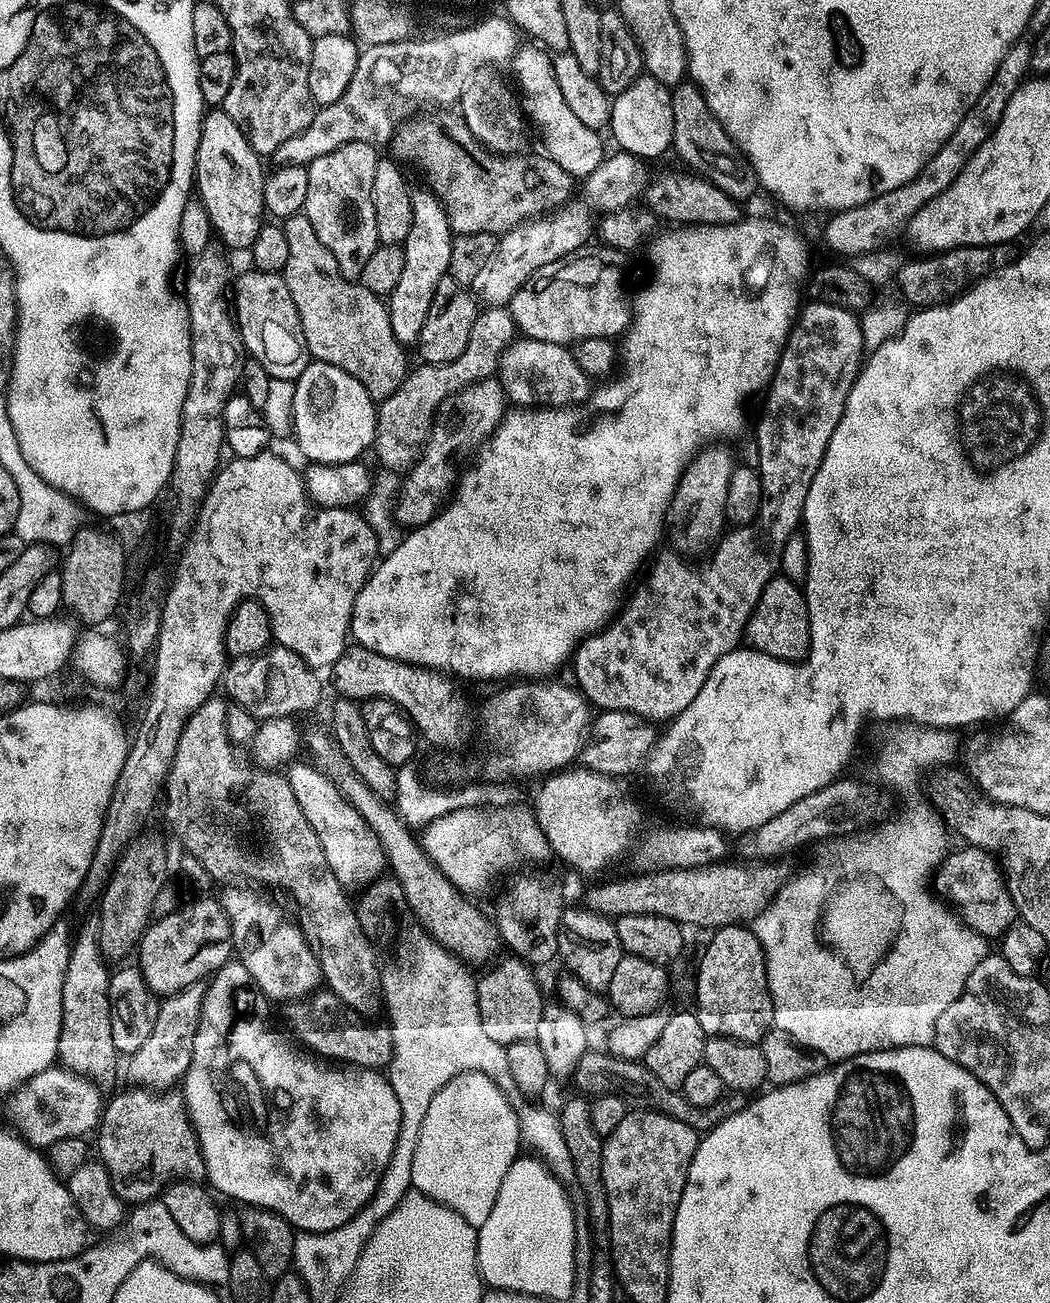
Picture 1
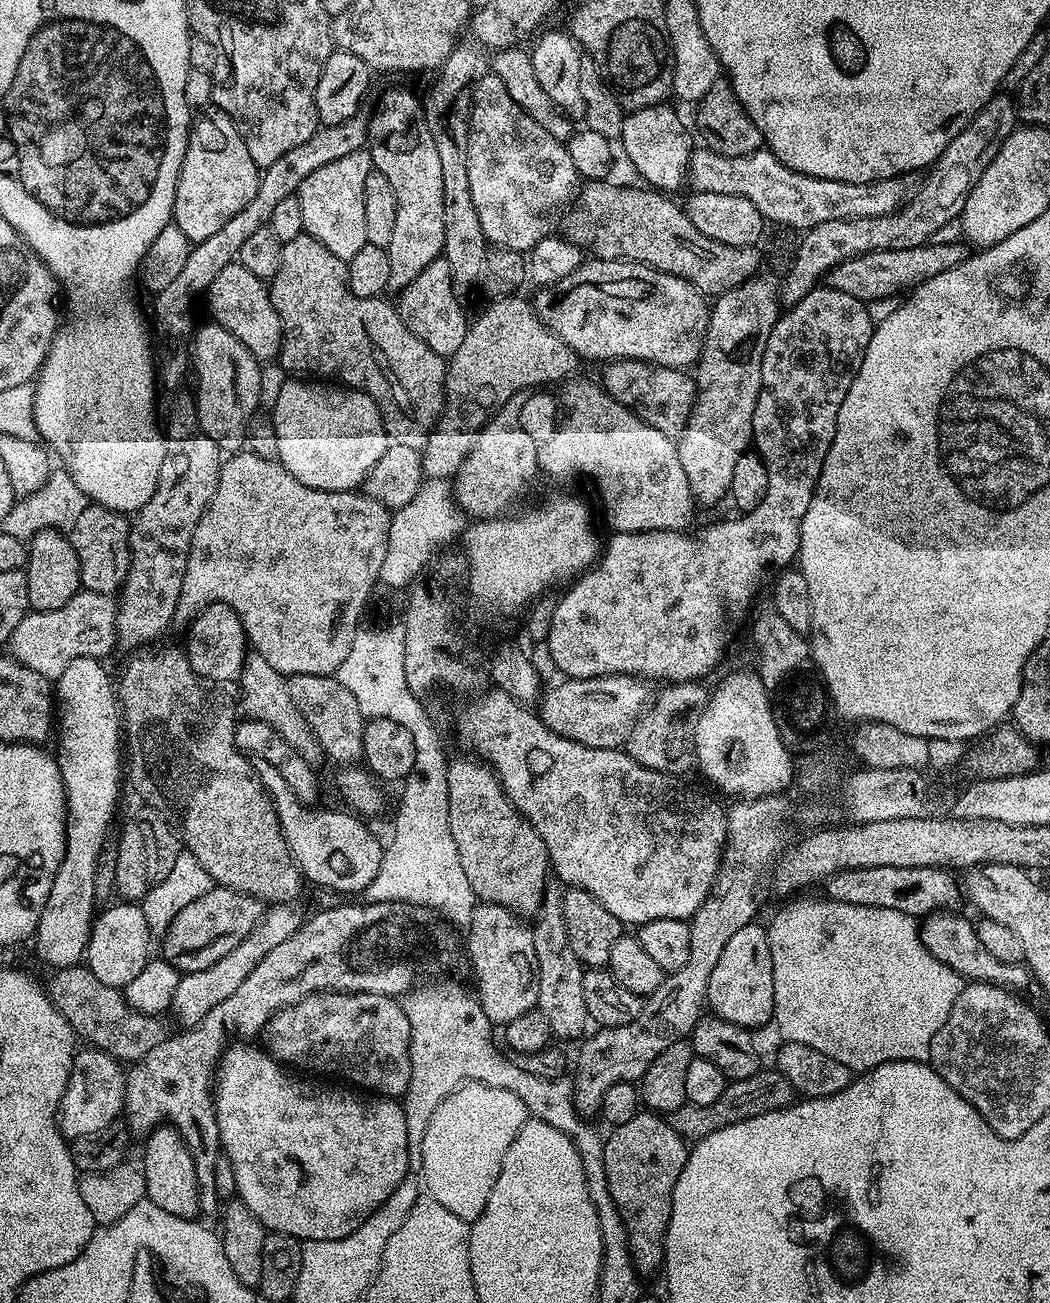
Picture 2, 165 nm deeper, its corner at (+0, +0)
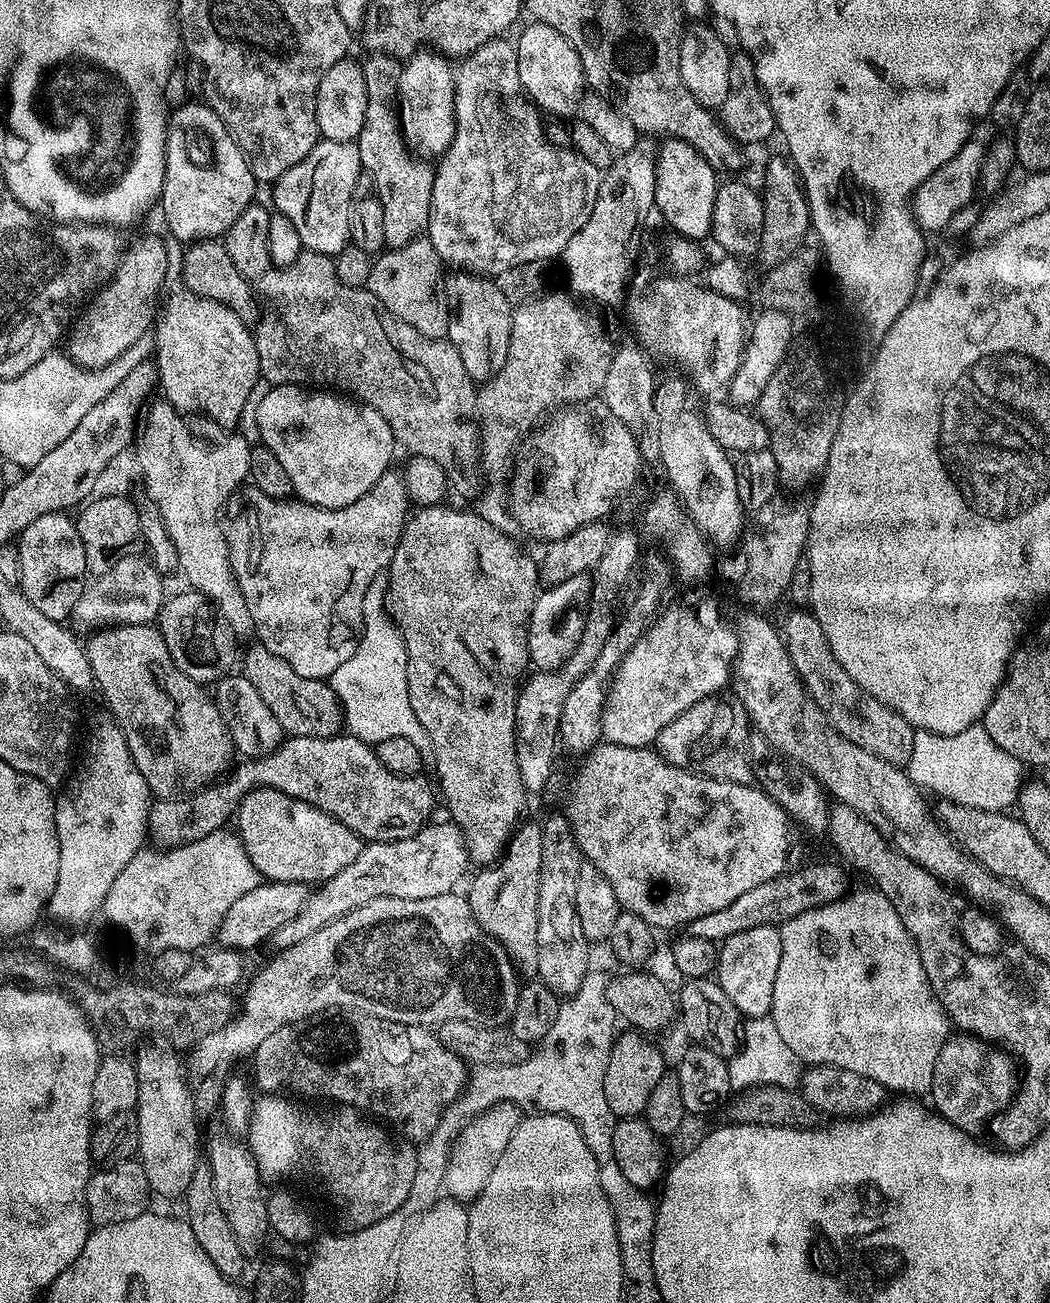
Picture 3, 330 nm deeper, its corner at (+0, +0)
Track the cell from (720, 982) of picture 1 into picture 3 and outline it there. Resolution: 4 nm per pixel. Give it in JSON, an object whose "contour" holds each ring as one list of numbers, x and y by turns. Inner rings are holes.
{"contour":[[774,924,754,926,754,930,742,930,742,934,734,934,719,945,714,979,722,986,722,990,726,990,726,998,734,1002,741,1017,767,1016,771,1013,774,1002,774,978,778,978,778,962,781,958,782,938,779,927]]}

